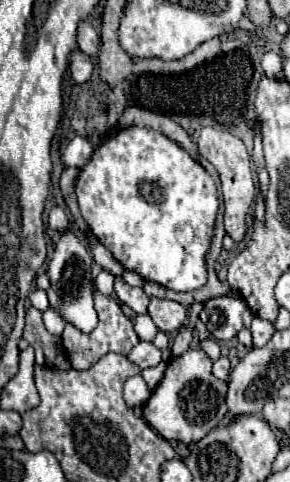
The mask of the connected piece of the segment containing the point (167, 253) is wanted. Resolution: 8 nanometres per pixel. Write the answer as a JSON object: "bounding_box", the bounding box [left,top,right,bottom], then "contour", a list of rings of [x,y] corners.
{"bounding_box":[76,126,218,292],"contour":[[[130,126],[104,138],[78,176],[76,198],[90,232],[110,248],[126,270],[134,270],[144,280],[158,282],[174,292],[188,292],[206,284],[204,258],[214,236],[214,220],[218,214],[216,186],[212,176],[164,134]]]}

